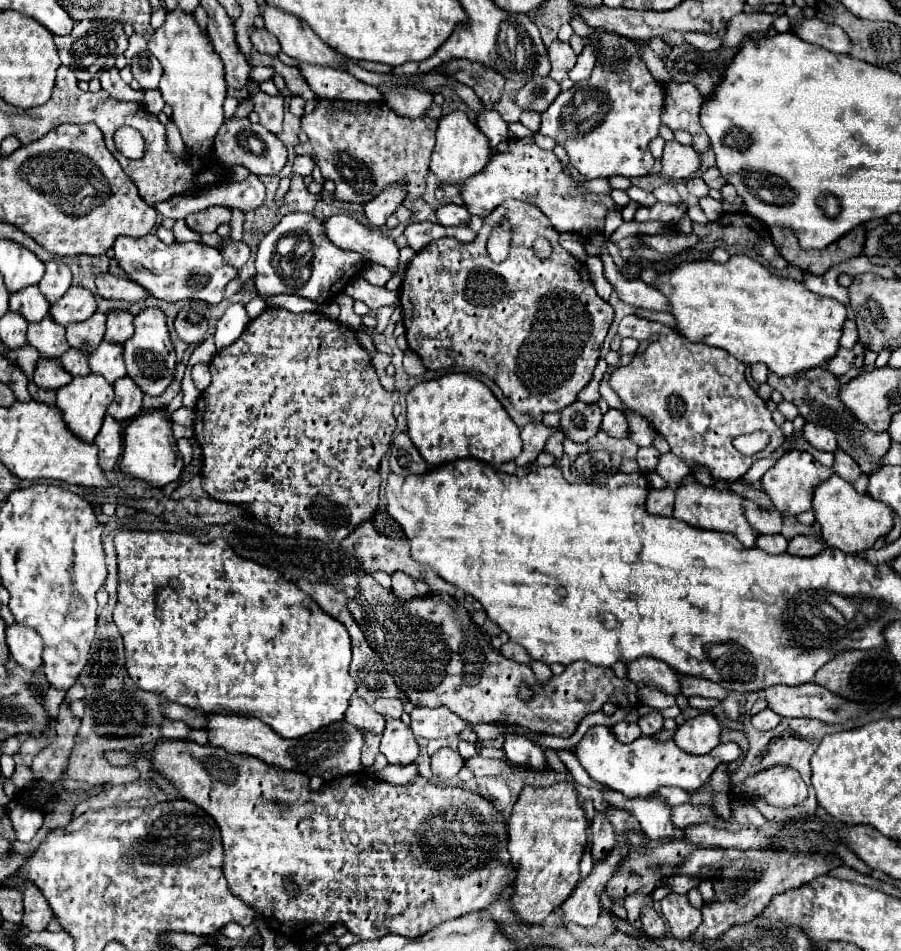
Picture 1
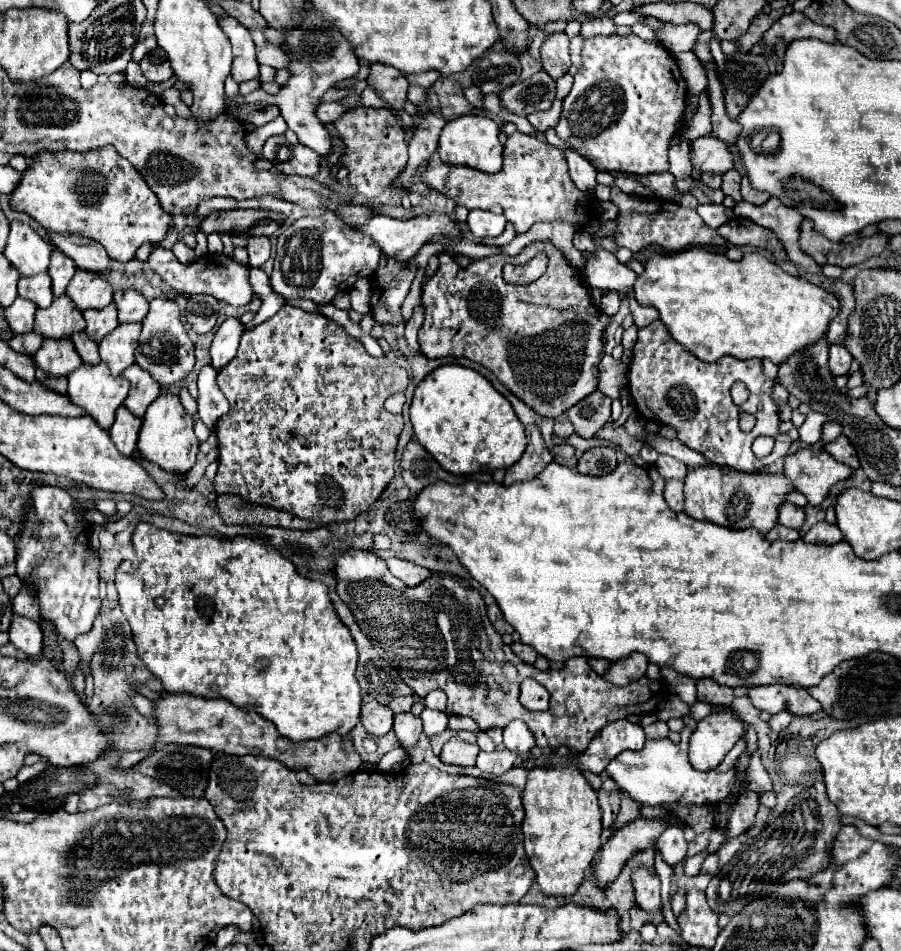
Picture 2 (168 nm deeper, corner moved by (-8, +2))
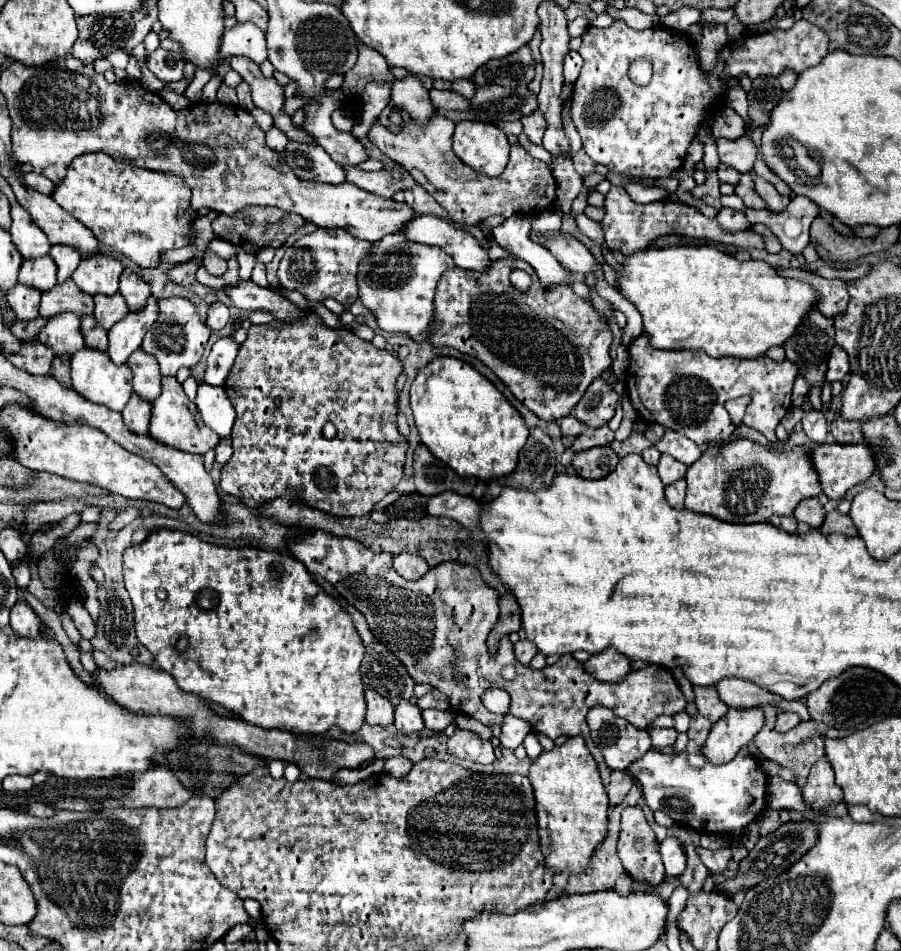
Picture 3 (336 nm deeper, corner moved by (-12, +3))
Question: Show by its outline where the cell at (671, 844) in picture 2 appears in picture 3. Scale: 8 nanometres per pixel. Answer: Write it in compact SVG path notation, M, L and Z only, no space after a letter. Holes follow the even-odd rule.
M668 835L660 843L660 855L662 855L668 877L678 877L678 875L684 873L684 869L686 869L686 849L676 837Z

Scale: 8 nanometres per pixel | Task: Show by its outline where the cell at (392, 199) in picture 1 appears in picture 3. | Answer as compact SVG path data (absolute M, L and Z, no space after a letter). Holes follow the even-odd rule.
M406 77L402 81L396 81L392 85L392 97L388 105L408 111L408 115L418 127L426 127L436 115L436 107L432 105L428 91L422 87L418 77Z

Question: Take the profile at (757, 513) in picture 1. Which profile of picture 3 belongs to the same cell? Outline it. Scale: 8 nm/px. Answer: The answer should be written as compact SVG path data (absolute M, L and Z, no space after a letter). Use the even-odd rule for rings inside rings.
M804 499L794 509L794 517L796 517L796 521L804 521L816 529L824 521L824 507L818 503L818 499Z

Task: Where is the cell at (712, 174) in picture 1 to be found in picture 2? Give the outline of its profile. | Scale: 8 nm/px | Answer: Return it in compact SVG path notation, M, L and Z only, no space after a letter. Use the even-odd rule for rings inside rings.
M728 170L724 174L724 182L722 182L722 192L726 196L732 196L734 202L742 202L742 196L740 196L740 174L736 170Z

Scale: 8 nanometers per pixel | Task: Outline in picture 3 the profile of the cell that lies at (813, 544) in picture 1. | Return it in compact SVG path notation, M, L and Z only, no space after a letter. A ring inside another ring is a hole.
M832 511L826 515L824 523L818 527L820 533L840 533L840 535L856 535L856 527L850 523L848 515L840 515L838 511Z

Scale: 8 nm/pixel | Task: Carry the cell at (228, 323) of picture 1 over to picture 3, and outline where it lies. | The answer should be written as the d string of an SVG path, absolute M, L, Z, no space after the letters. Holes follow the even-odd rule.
M232 335L220 337L208 355L208 369L204 375L204 381L210 385L224 385L226 375L230 373L234 359L238 353L238 343L234 341Z

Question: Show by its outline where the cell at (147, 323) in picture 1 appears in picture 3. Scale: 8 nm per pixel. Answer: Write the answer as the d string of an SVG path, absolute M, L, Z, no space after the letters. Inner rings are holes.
M184 297L160 299L158 307L160 307L158 321L146 333L146 337L142 341L142 351L146 351L148 355L154 355L154 359L160 365L162 375L172 375L174 377L180 367L190 369L200 361L200 357L204 353L204 345L208 343L208 337L210 337L212 329L206 323L200 321L196 307Z

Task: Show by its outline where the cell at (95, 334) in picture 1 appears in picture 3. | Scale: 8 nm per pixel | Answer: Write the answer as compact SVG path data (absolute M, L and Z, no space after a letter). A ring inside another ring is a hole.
M114 293L110 297L106 295L96 295L94 297L94 305L96 305L96 311L94 311L94 319L96 323L102 327L102 329L110 329L114 327L120 319L124 319L128 315L128 309L126 309L126 301L122 299L120 293Z

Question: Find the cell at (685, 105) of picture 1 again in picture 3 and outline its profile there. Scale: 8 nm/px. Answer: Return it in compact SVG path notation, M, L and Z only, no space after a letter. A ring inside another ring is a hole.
M722 107L714 115L712 125L714 137L726 137L726 139L740 139L746 133L744 119L730 107Z

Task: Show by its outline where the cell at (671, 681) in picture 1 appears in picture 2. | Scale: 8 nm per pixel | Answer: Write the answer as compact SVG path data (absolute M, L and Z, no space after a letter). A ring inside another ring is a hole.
M630 654L626 660L612 662L610 668L608 668L608 672L602 678L610 680L612 684L626 686L626 684L638 680L640 676L644 676L646 668L648 668L646 656L642 656L642 654Z

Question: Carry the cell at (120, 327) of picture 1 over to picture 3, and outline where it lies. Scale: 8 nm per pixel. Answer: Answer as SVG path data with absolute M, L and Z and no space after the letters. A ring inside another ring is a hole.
M124 269L122 277L120 277L118 293L126 299L130 311L140 311L142 307L146 307L146 301L150 297L150 287L136 273Z

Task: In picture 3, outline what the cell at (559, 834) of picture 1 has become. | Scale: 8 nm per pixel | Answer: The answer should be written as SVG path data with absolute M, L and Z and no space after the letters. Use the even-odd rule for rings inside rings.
M570 737L562 747L554 747L552 751L544 751L536 761L530 765L528 779L534 789L536 797L536 819L538 819L538 837L540 837L540 851L544 855L546 867L554 873L568 871L570 875L580 875L586 871L590 857L594 855L598 843L606 837L606 823L608 823L608 795L600 781L596 761L590 755L582 737Z

